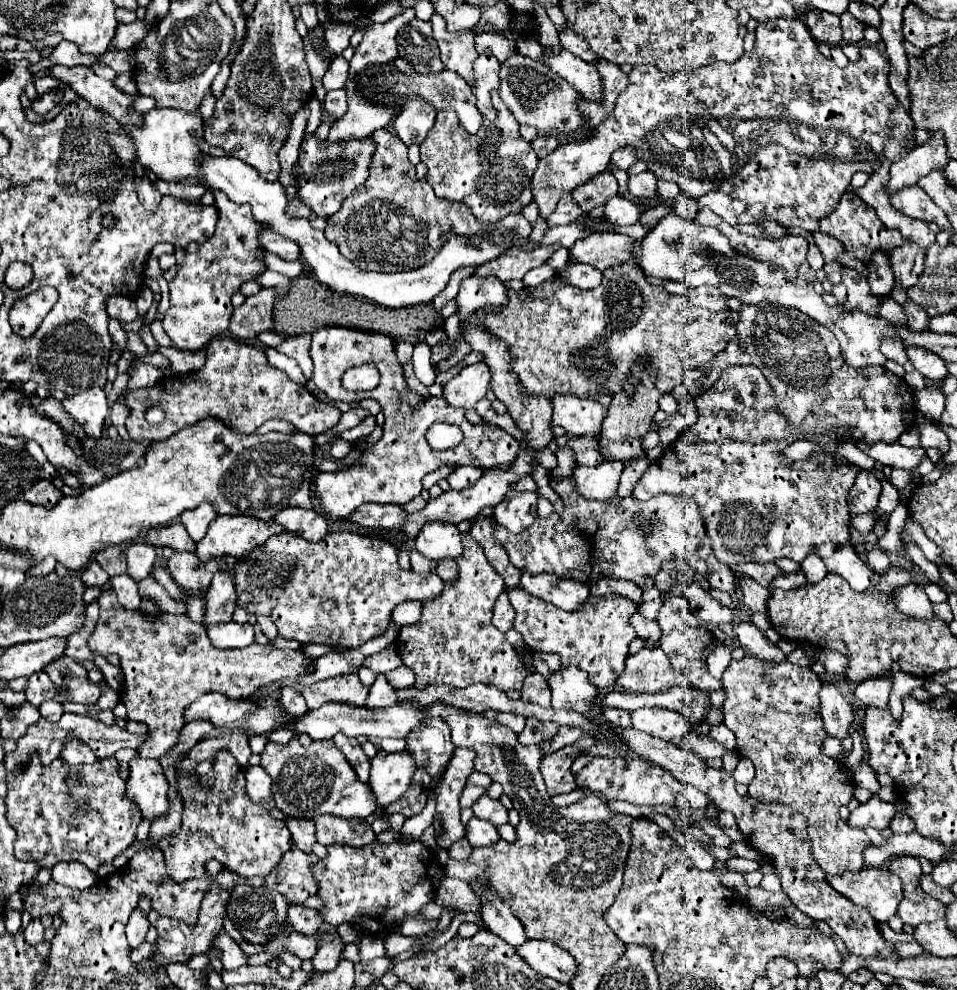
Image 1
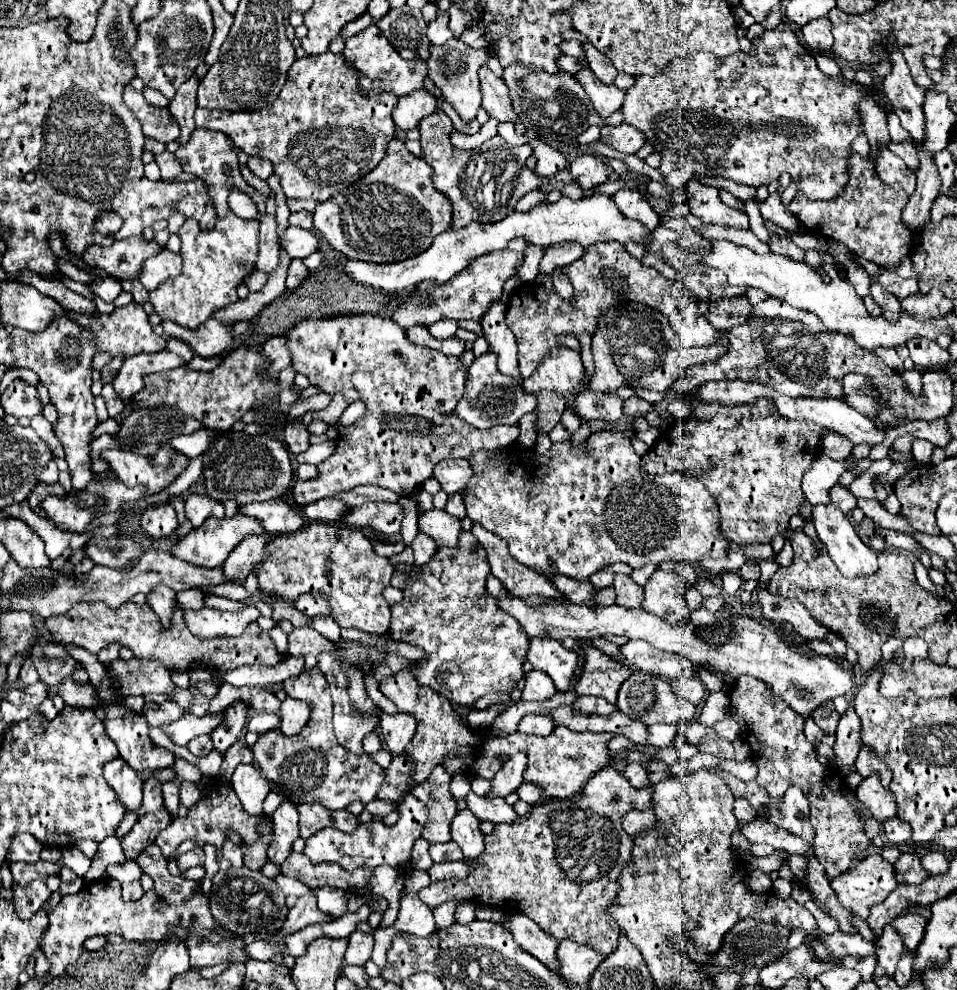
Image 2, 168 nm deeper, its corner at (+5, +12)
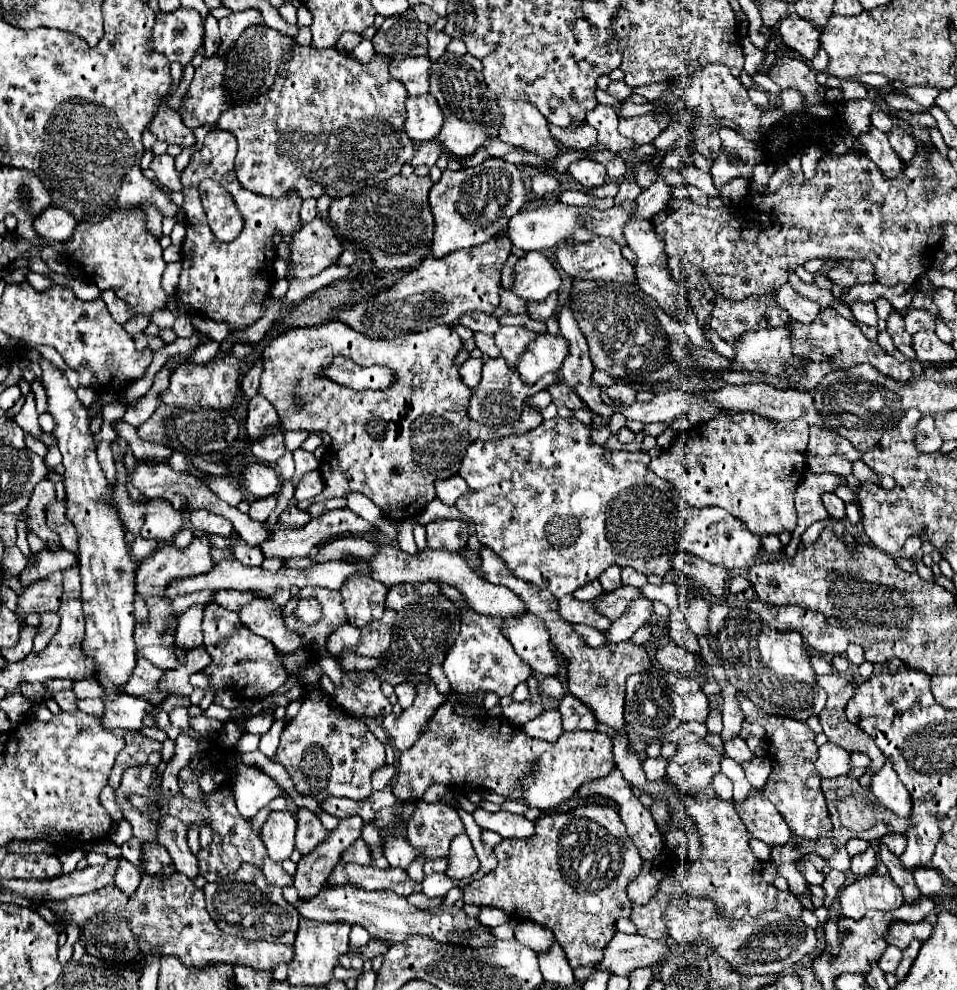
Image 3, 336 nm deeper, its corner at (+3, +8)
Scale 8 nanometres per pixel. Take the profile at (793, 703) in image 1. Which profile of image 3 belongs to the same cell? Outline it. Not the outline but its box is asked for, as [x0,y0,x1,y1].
[736,693,832,839]

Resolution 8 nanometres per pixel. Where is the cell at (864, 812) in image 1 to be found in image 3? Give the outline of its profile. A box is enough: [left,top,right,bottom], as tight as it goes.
[870,761,912,817]

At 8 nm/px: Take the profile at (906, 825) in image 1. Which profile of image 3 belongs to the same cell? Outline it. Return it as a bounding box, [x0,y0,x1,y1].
[882,833,906,857]

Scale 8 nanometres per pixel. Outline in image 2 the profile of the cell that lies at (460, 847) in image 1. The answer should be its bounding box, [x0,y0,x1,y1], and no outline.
[430,841,464,861]

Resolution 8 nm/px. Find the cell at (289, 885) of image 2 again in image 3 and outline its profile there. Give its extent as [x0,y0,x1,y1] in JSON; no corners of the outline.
[262,857,294,887]

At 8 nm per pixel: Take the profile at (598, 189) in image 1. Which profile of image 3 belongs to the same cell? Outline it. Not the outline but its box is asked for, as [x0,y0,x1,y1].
[568,159,606,189]

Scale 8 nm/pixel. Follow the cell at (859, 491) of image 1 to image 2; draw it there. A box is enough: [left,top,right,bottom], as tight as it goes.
[830,483,858,513]

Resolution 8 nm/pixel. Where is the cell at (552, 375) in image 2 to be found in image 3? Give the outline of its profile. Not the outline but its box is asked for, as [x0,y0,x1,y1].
[518,333,568,383]

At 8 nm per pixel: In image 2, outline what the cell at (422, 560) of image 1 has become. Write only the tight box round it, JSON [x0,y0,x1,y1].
[374,541,406,557]

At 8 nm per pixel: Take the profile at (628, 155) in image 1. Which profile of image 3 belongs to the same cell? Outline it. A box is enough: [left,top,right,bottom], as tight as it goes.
[618,113,668,145]

